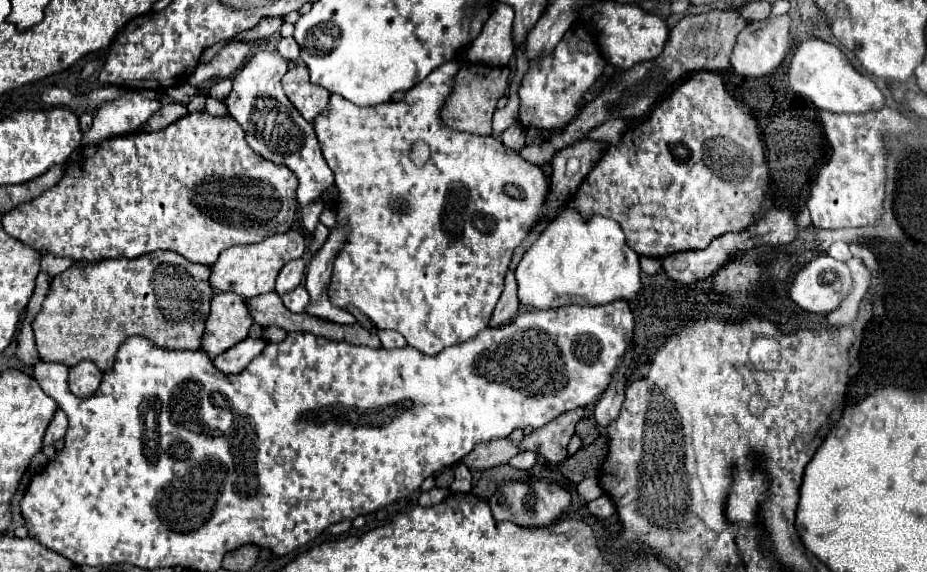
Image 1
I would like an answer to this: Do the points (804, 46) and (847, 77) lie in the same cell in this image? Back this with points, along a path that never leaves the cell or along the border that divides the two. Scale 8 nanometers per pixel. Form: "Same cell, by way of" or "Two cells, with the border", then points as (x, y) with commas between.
Same cell, by way of (827, 61)

